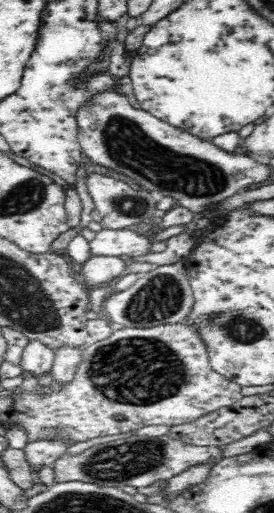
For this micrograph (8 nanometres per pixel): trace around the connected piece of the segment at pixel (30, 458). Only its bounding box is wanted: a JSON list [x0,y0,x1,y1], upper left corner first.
[23,439,70,472]

